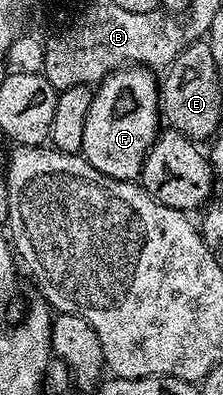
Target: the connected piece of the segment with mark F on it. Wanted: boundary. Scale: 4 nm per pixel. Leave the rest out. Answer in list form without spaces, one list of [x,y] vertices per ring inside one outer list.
[[[124,65],[110,71],[94,88],[95,96],[85,116],[85,137],[82,156],[101,173],[114,179],[135,181],[143,174],[143,162],[149,149],[155,143],[155,137],[161,130],[161,110],[159,107],[160,80],[155,79],[156,72],[142,65]]]

